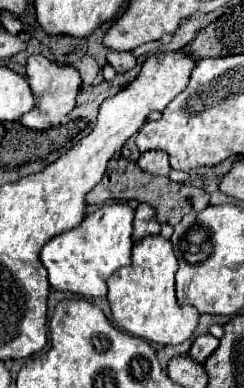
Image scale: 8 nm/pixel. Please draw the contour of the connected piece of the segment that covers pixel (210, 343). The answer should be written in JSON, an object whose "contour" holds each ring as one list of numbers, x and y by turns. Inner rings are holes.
{"contour":[[211,334,197,336,195,342,193,342,193,346,191,346,191,350,189,350,189,356,191,356,195,362,203,364,203,362,217,350,217,346,219,346,219,340,217,340,215,336,211,336]]}

